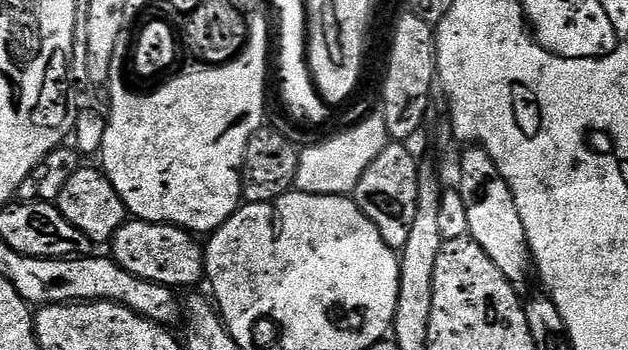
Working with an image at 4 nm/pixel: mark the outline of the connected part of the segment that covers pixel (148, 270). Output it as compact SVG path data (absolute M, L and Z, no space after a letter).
M133 218L116 230L116 235L110 241L110 255L119 267L126 269L126 273L134 273L134 277L173 289L192 287L206 275L204 247L196 244L196 239L193 232L175 227L173 223L147 223L145 219Z

